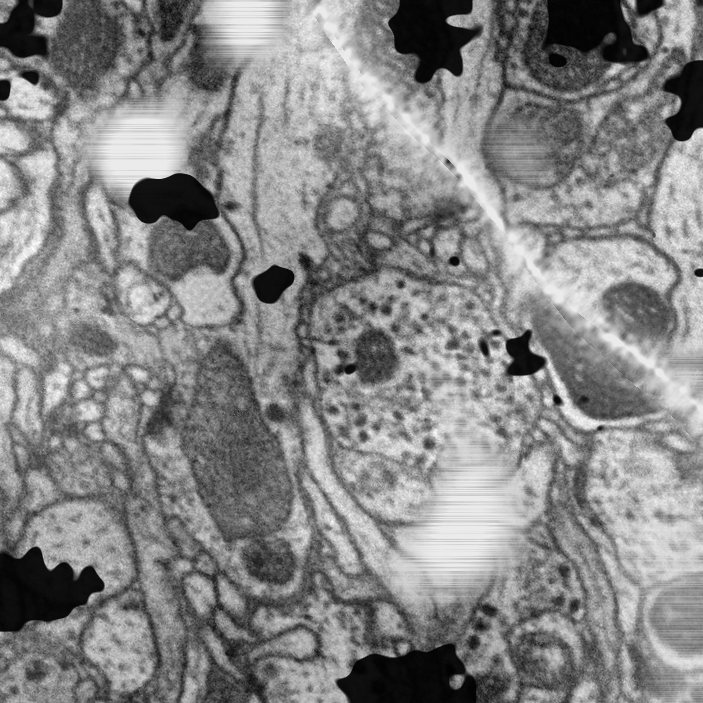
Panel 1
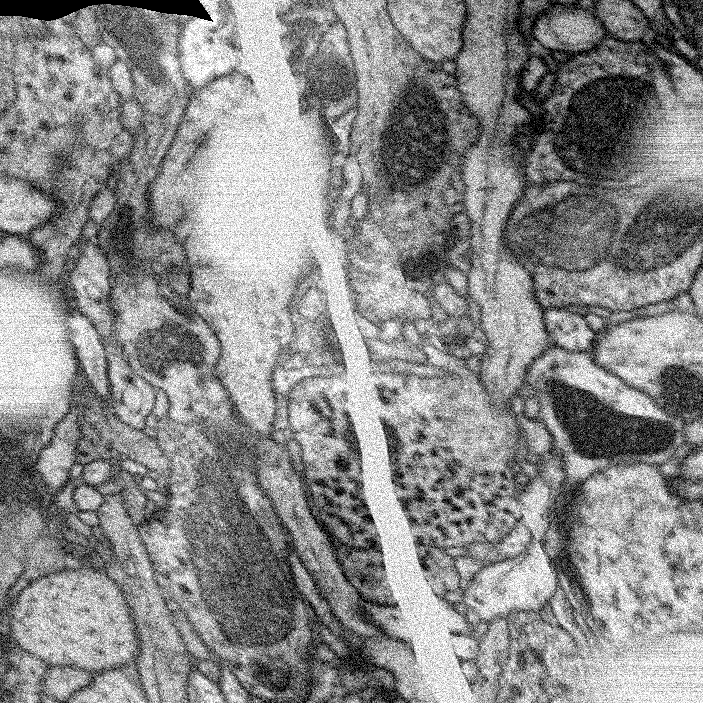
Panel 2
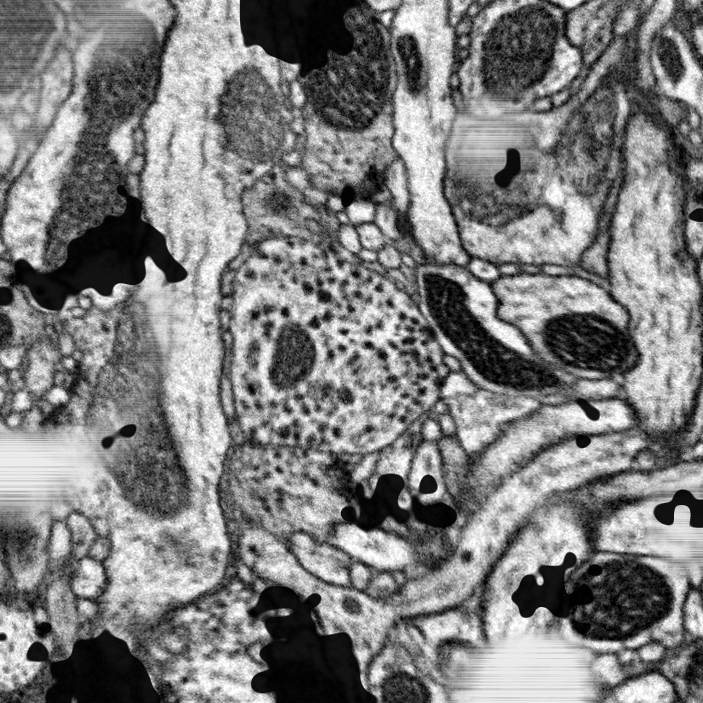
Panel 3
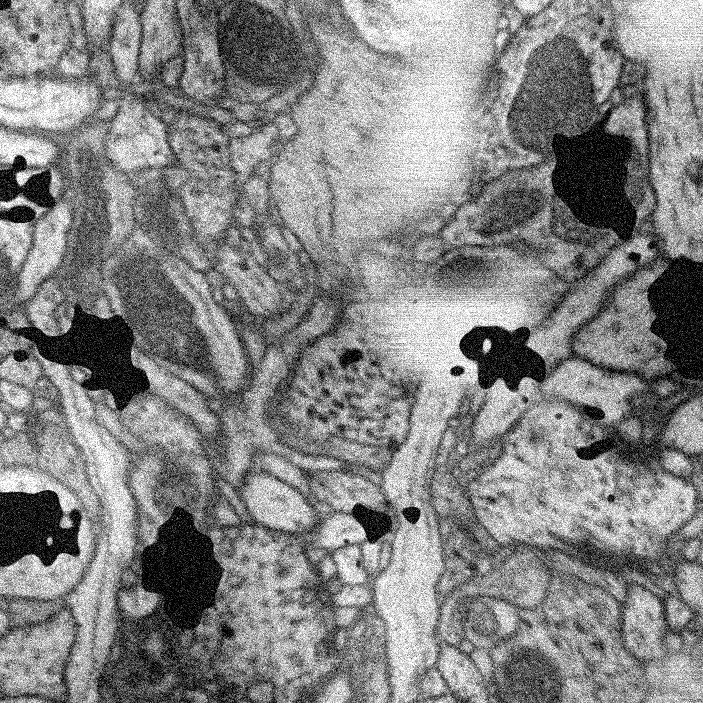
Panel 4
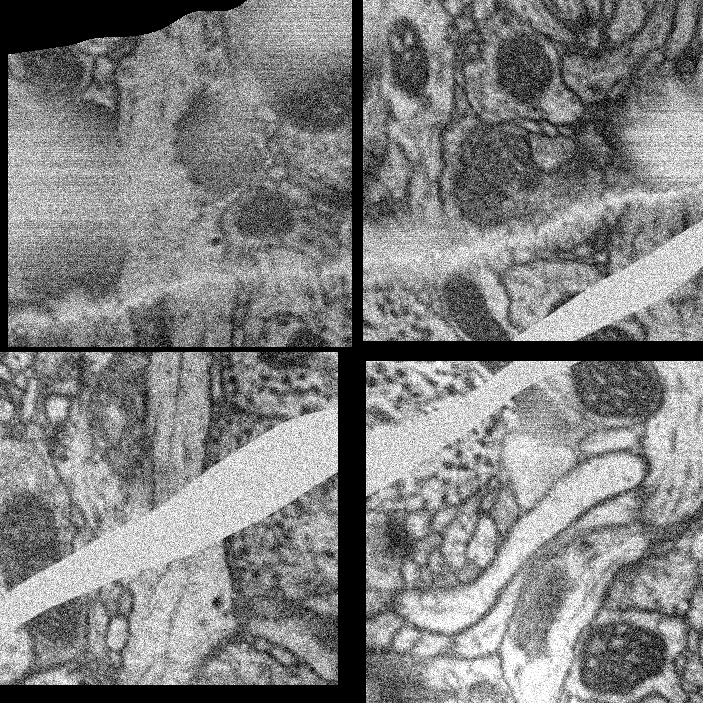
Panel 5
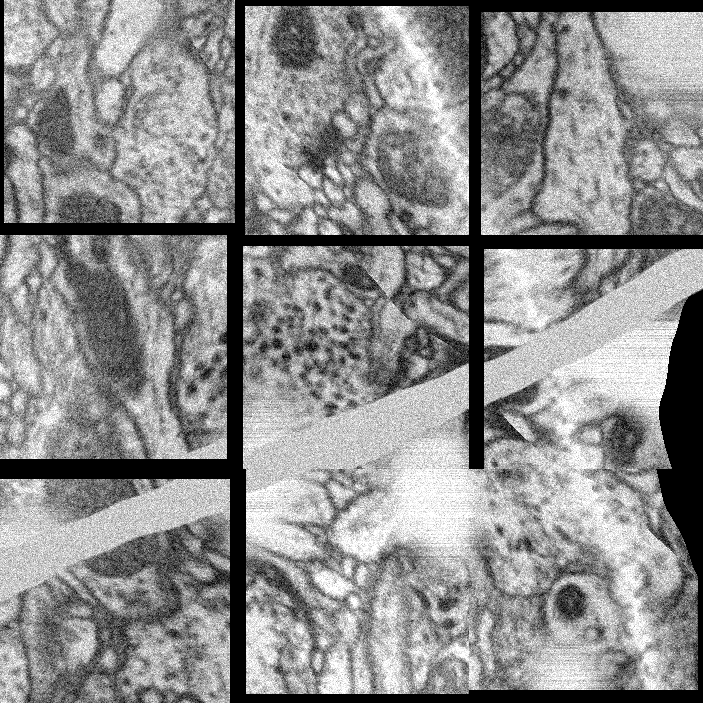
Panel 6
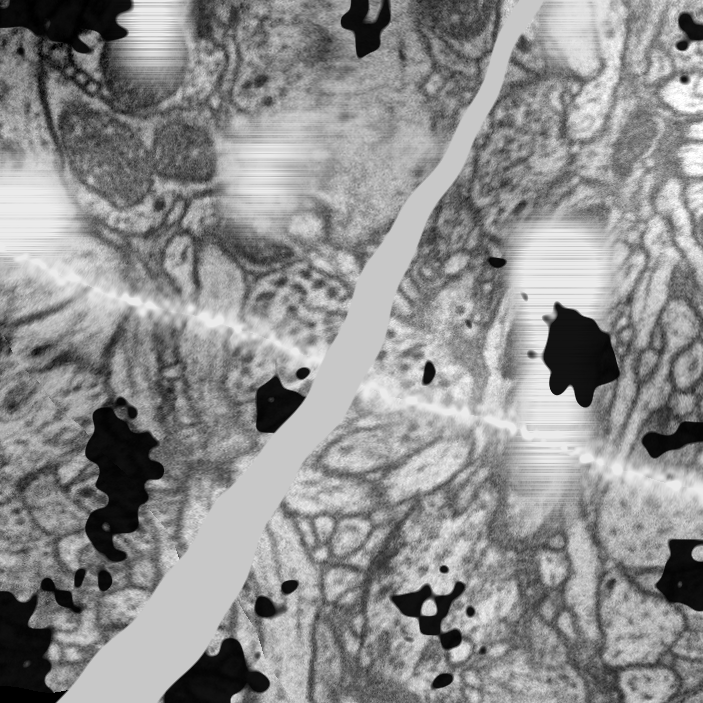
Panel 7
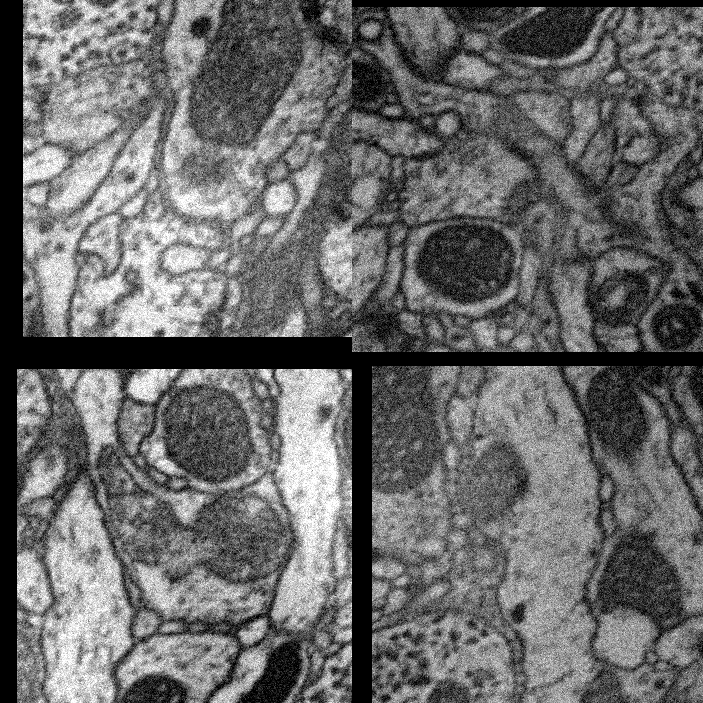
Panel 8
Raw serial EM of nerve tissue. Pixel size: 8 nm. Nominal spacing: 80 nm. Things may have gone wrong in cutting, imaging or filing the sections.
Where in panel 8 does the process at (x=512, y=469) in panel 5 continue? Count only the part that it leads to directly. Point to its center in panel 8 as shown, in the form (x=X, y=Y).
(x=584, y=108)

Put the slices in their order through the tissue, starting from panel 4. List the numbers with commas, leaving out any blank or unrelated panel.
4, 7, 6, 2, 1, 8, 3, 5

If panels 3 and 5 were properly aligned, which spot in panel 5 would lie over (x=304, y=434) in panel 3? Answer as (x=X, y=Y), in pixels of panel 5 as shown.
(x=290, y=410)

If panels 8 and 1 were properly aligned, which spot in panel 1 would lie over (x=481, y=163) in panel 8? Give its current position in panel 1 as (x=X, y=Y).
(x=677, y=523)

